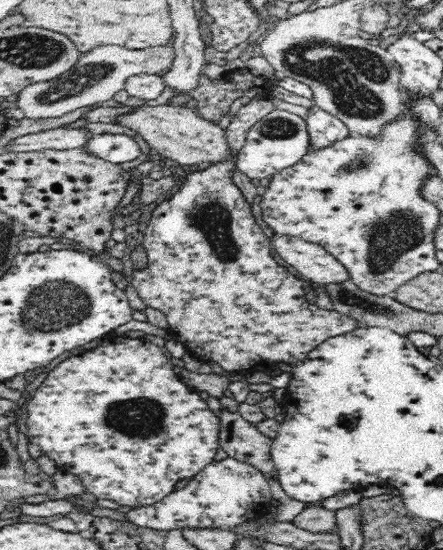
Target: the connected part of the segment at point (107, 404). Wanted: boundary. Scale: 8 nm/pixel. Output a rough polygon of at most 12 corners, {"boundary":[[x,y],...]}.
{"boundary":[[106,337],[27,401],[33,444],[141,508],[212,464],[220,418],[161,347]]}

